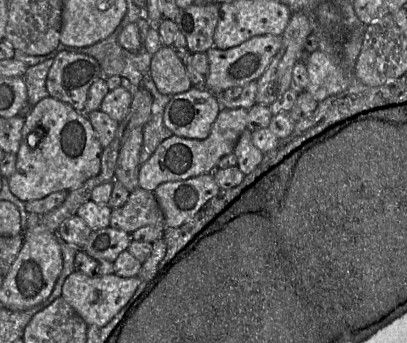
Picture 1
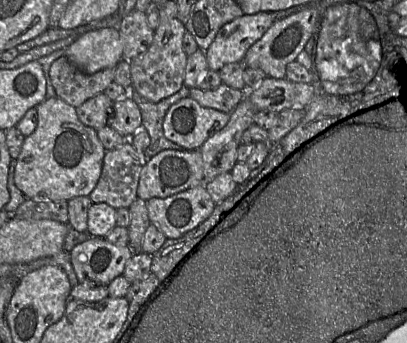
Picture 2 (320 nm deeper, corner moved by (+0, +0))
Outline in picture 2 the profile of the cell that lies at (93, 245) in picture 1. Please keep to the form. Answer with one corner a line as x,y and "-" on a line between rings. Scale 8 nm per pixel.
91,237
76,245
70,252
70,258
79,283
87,286
108,286
114,278
123,274
126,262
134,252
129,245
117,246
105,238

